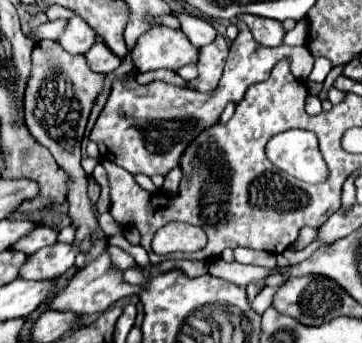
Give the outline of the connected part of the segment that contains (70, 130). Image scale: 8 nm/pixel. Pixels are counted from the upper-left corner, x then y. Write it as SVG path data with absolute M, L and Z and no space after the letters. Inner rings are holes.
M41 41L33 49L33 69L31 79L27 83L25 91L25 123L31 131L31 135L51 151L55 161L67 171L71 177L69 183L69 217L71 225L75 227L75 243L79 245L87 237L105 239L105 233L101 231L97 217L91 209L91 201L87 197L87 179L85 171L81 167L81 141L83 131L87 125L87 117L91 113L91 107L103 87L103 75L93 73L85 57L81 55L69 55L65 53L55 41Z

